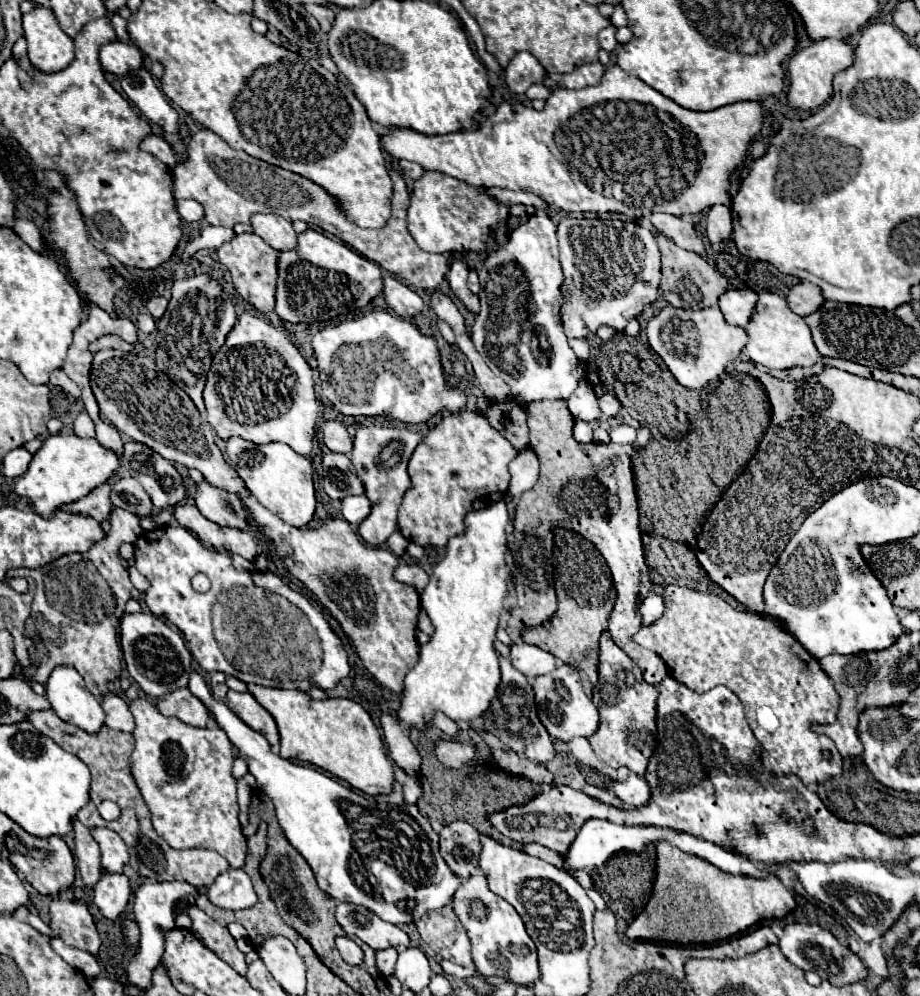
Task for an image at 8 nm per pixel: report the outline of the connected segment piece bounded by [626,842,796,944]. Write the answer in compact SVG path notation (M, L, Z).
M658 842L656 852L658 852L658 868L656 868L656 884L652 898L648 900L646 908L626 928L626 936L632 940L650 940L668 944L714 944L728 940L740 932L746 932L760 920L784 918L796 908L794 894L774 876L766 880L750 876L732 876L718 870L716 866L710 866L710 862L702 862L702 858L694 858L692 854L686 854L676 846L670 846L668 842Z

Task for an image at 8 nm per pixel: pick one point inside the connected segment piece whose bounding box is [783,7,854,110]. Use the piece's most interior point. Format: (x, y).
(812, 69)

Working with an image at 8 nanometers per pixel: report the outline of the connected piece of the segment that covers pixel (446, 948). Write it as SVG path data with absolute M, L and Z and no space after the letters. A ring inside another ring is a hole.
M450 906L424 914L416 926L418 926L422 940L436 954L440 954L442 958L448 958L464 968L472 966L470 938L466 936L466 930L462 930L462 924L458 922L458 918Z

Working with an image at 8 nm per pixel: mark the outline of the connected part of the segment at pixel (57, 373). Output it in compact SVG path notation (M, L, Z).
M55 370L49 378L49 382L58 385L65 392L68 391L74 398L81 397L81 390L79 387L65 374L63 370Z

